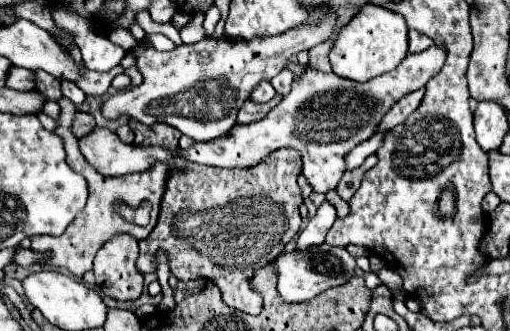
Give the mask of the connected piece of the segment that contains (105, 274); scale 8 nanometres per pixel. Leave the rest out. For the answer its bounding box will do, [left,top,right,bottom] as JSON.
[94,236,142,300]

